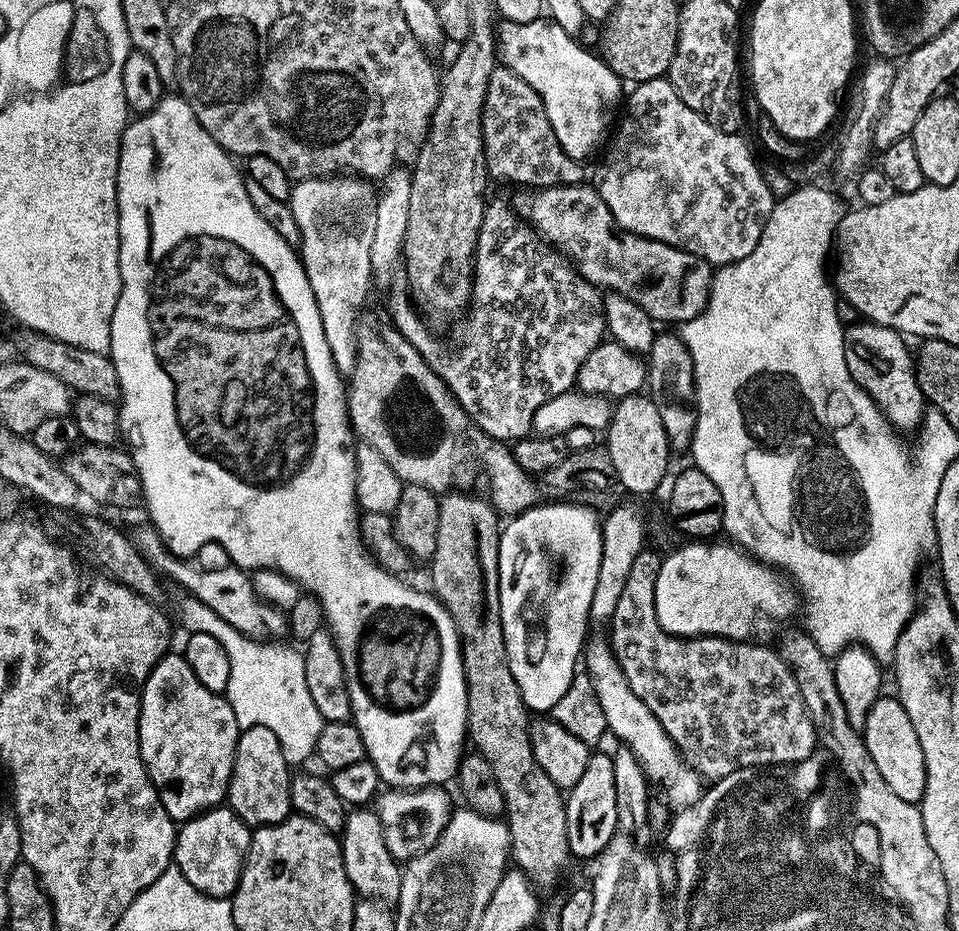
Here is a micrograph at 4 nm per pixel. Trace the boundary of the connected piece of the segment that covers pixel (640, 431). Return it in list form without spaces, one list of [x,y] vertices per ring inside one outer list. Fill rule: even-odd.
[[[651,395],[619,397],[612,409],[612,421],[606,429],[607,436],[606,447],[616,471],[617,485],[621,484],[626,491],[633,492],[636,496],[648,496],[663,482],[664,475],[666,480],[669,475],[668,456],[670,457],[668,435]]]

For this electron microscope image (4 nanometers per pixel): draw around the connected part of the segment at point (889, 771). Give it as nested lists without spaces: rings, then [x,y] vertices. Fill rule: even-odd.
[[[881,695],[870,706],[862,729],[864,745],[866,750],[870,750],[870,758],[874,758],[874,766],[878,766],[878,774],[886,778],[894,794],[906,802],[919,805],[926,790],[926,762],[922,758],[922,746],[918,742],[918,734],[914,734],[914,722],[910,722],[910,714],[906,714],[899,699],[889,696]]]

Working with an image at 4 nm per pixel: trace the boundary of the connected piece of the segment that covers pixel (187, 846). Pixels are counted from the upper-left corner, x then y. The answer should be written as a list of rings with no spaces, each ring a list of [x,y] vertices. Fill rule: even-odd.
[[[217,806],[183,821],[176,834],[175,867],[182,870],[186,882],[207,896],[231,897],[235,892],[240,873],[244,871],[244,859],[252,841],[253,829],[243,824],[227,806]]]

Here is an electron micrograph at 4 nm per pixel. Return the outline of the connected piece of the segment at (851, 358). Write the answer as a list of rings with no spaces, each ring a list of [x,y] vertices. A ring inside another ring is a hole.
[[[857,322],[844,329],[844,361],[850,378],[870,398],[884,415],[893,429],[919,429],[926,411],[926,401],[919,382],[916,381],[916,370],[913,355],[909,352],[909,341],[899,332],[887,328],[885,324]]]

